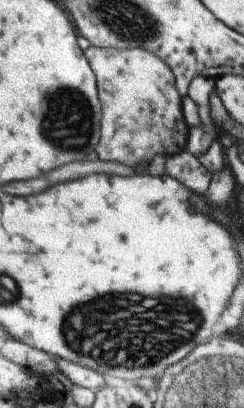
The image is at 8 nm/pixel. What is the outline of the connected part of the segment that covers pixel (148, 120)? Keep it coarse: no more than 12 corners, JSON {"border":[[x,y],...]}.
{"border":[[143,48],[84,50],[104,161],[181,153],[190,127],[170,67]]}

